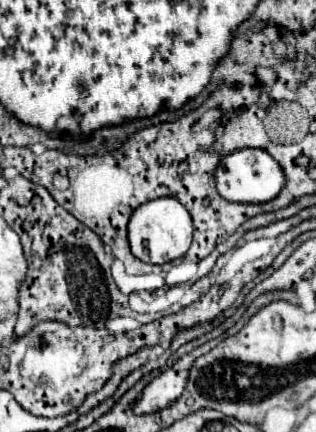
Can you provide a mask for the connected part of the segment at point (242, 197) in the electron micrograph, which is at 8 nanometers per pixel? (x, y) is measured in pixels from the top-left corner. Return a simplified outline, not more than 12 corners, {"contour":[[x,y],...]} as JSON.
{"contour":[[263,149],[225,155],[213,177],[219,195],[265,203],[285,183]]}

